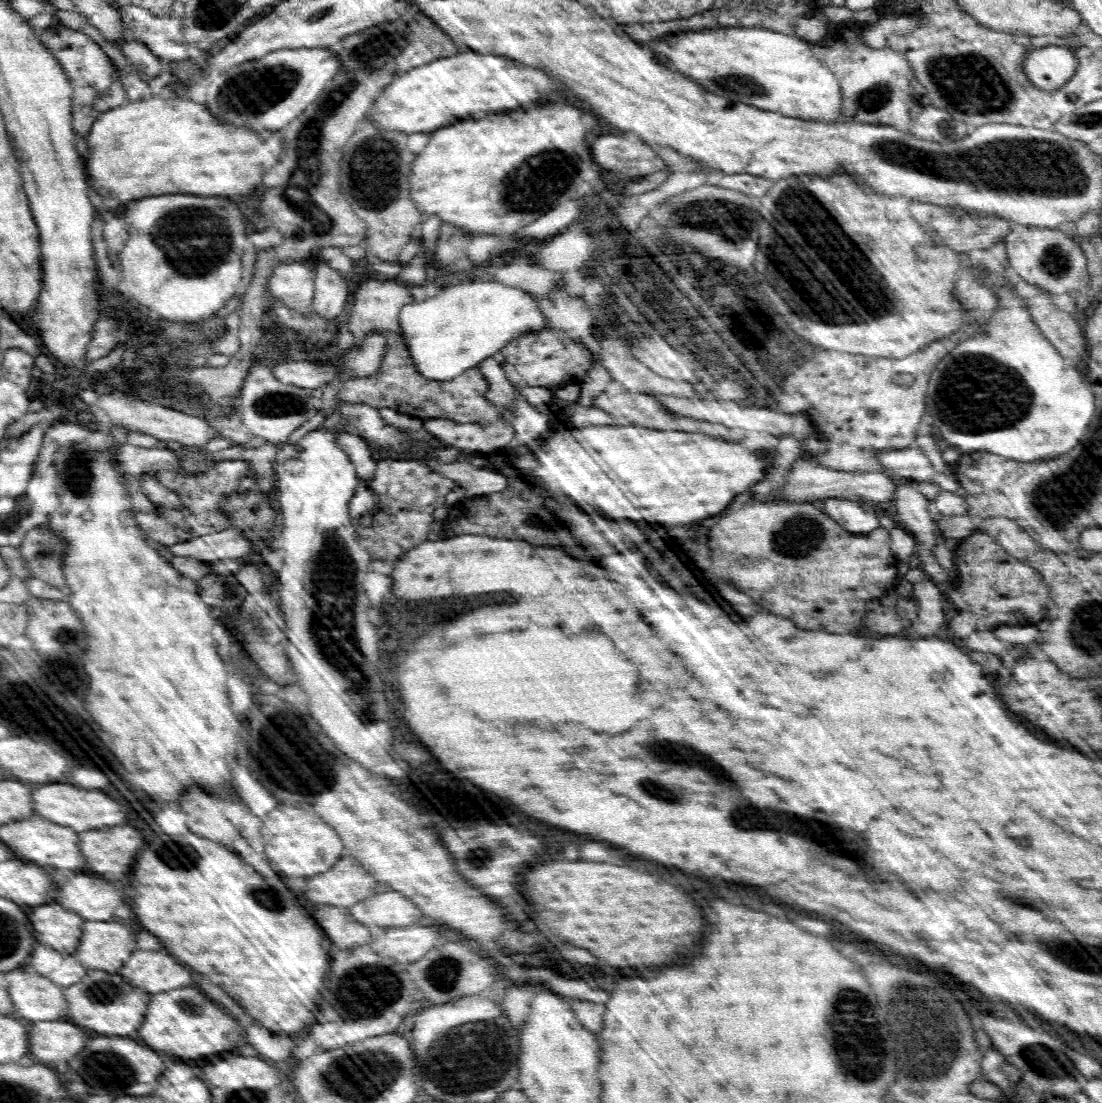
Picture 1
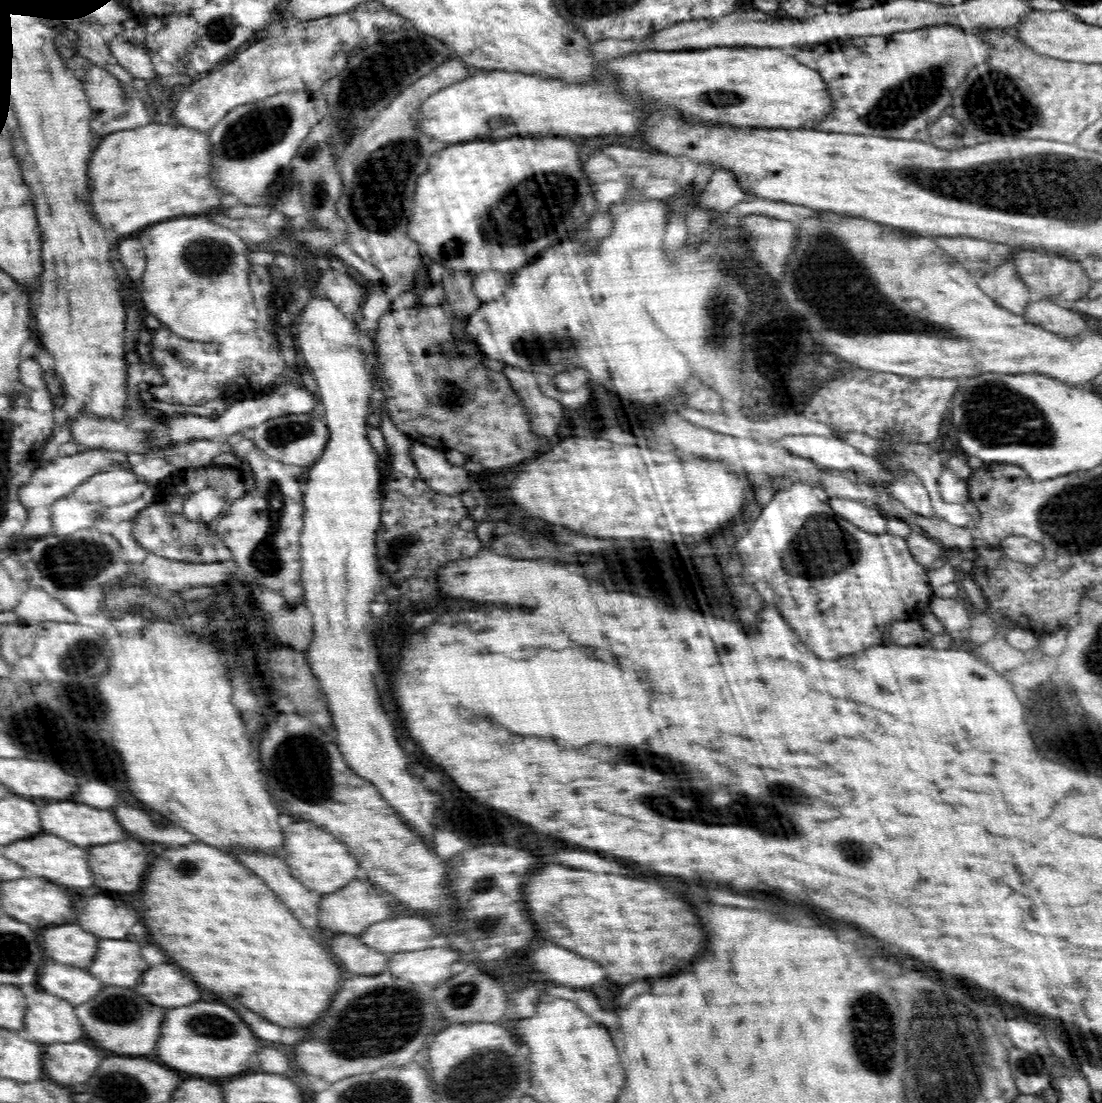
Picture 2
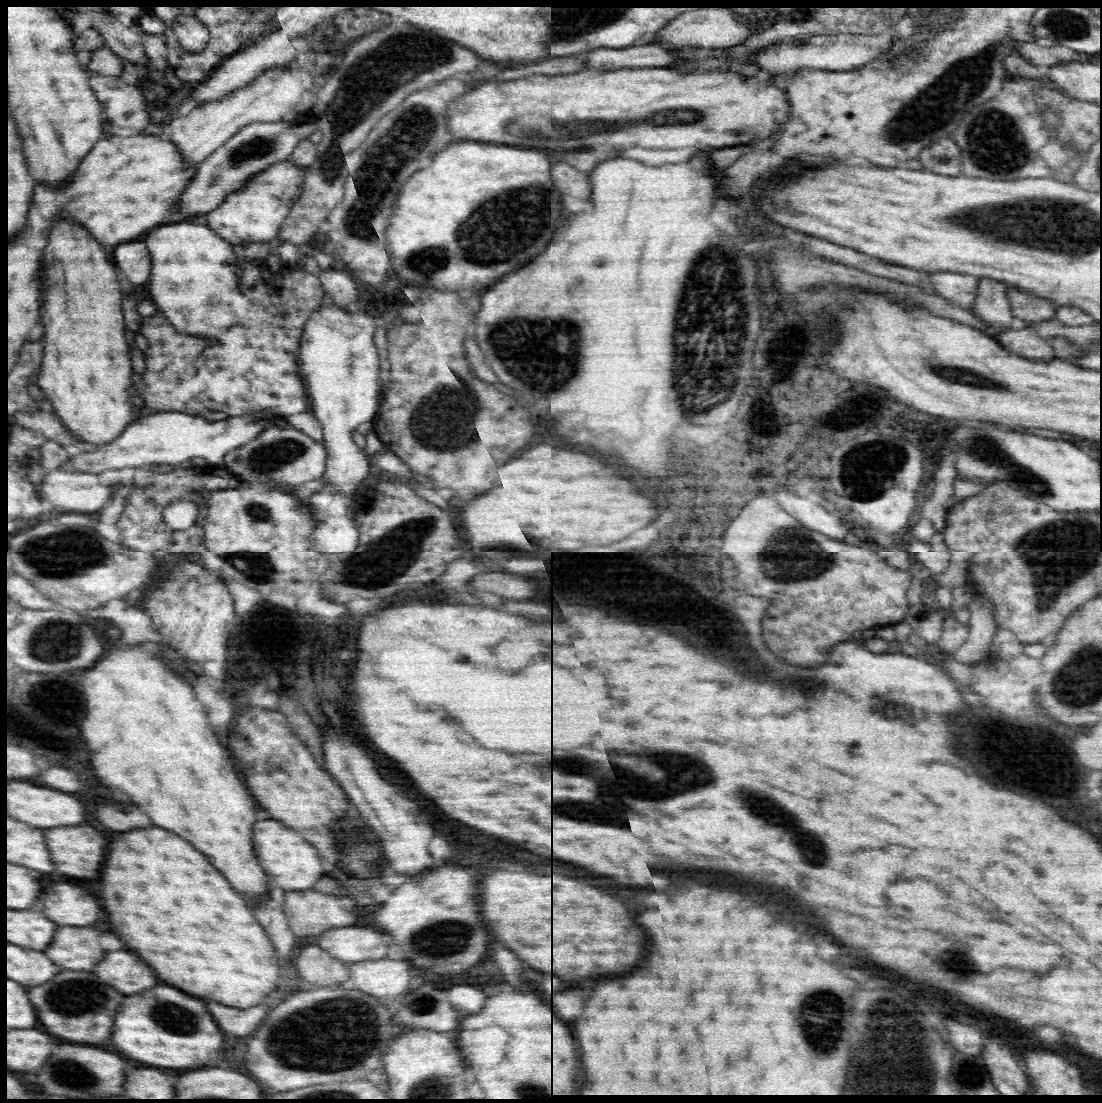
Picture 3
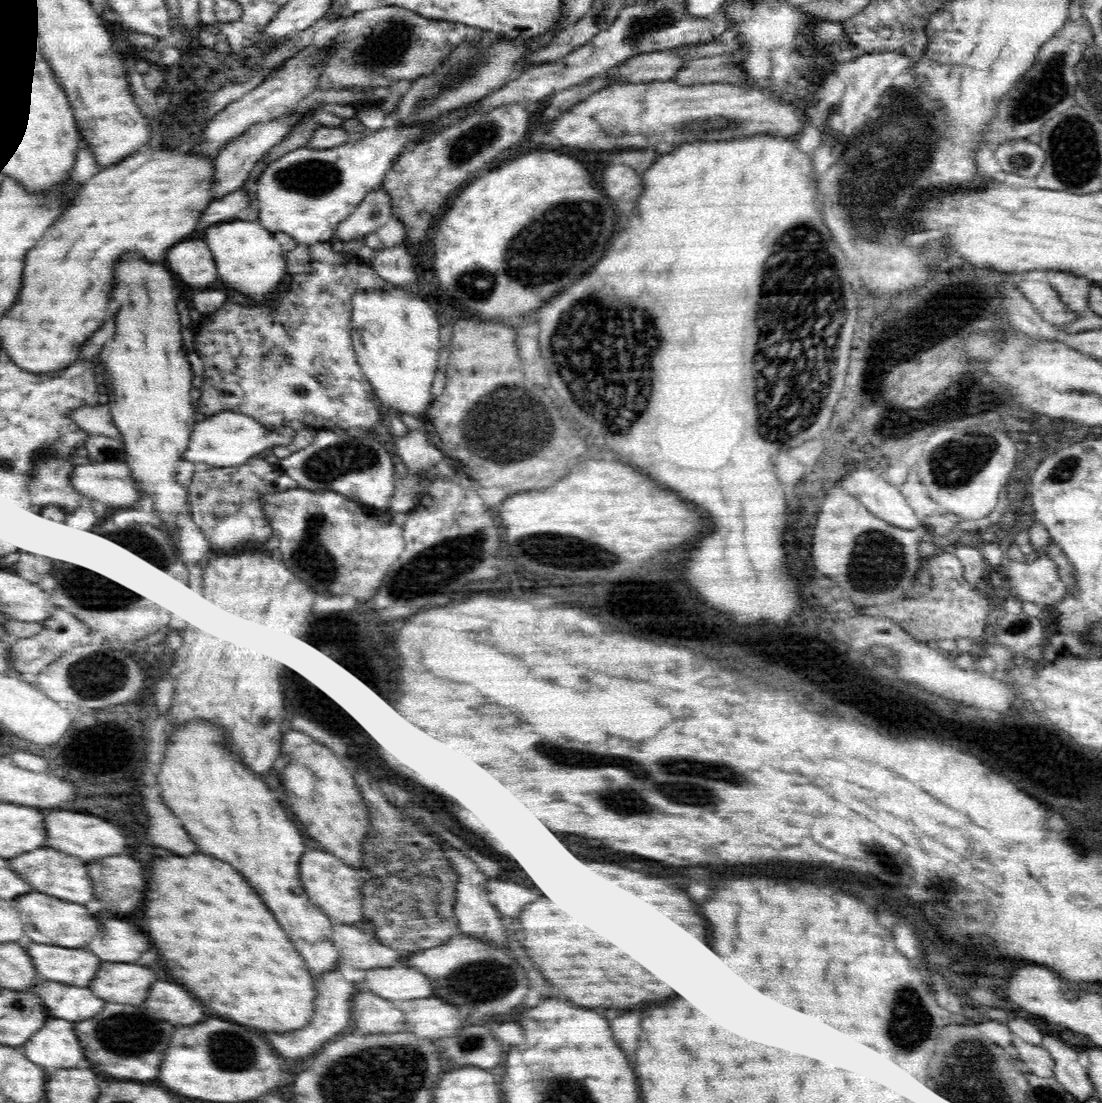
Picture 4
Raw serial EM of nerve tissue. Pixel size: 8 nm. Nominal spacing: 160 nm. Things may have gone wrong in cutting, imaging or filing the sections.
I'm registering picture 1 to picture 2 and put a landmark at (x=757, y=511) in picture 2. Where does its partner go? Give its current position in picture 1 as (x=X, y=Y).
(x=741, y=497)

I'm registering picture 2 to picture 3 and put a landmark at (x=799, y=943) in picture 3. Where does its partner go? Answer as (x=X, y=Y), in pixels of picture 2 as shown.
(x=848, y=940)

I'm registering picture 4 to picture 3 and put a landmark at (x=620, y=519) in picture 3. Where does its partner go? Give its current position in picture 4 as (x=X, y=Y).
(x=701, y=525)

